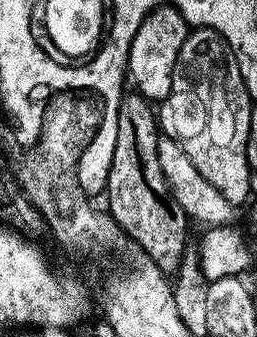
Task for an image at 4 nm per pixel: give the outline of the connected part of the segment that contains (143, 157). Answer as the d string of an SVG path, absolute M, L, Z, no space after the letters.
M137 92L125 93L120 99L118 108L118 144L114 144L114 160L110 164L108 173L106 210L119 224L125 235L131 241L133 238L144 249L141 250L143 257L152 261L164 275L172 276L179 270L184 259L184 251L189 245L190 219L186 212L182 212L178 200L174 200L174 196L166 184L166 176L162 176L162 164L158 164L158 140L161 136L161 131L158 129L158 118L150 102Z

